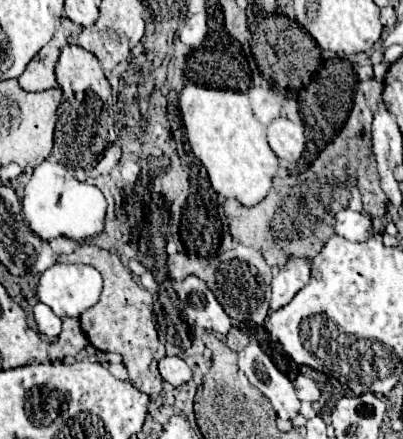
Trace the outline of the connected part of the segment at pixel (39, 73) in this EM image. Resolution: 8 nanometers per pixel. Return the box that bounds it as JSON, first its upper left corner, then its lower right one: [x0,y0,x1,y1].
[18,18,80,91]

